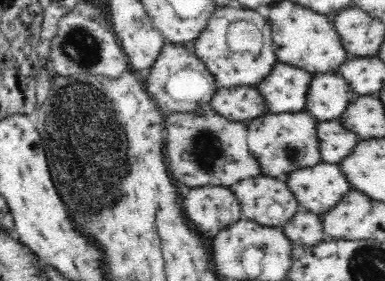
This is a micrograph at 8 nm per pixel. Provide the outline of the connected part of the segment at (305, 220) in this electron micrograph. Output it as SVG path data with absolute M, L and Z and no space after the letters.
M306 211L306 213L298 213L296 217L292 217L288 221L288 225L284 227L284 233L296 241L296 243L302 243L302 245L308 245L308 247L314 247L318 243L324 241L324 227L322 227L322 221L318 215Z

